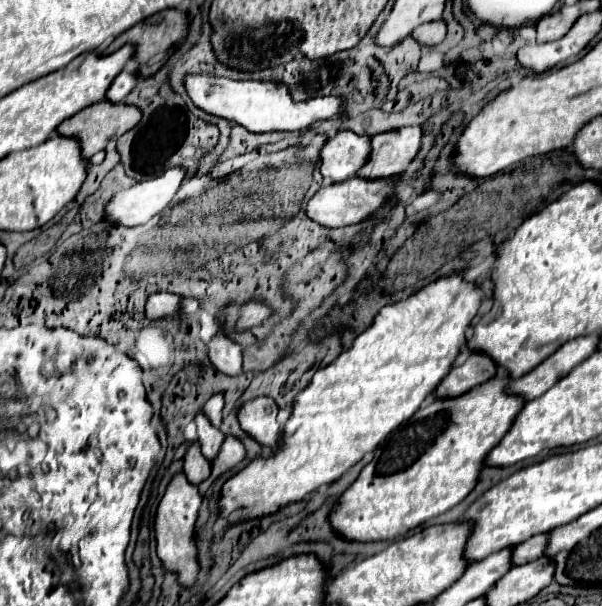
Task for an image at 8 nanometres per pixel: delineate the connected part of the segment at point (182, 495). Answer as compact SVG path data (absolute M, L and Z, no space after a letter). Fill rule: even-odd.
M179 473L167 487L159 507L157 507L157 517L155 517L155 533L157 533L157 555L163 561L165 569L175 573L179 583L183 587L189 587L197 581L197 575L201 571L199 565L199 551L197 551L197 539L195 539L195 523L197 523L197 513L201 509L203 497L199 495L197 487L187 481L183 473ZM175 563L181 565L179 571L175 571Z

